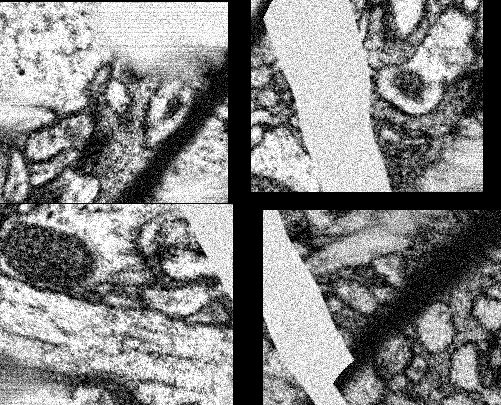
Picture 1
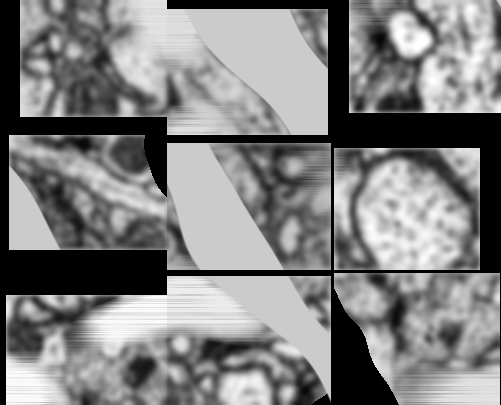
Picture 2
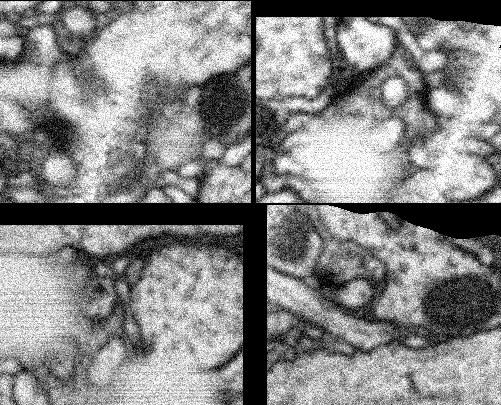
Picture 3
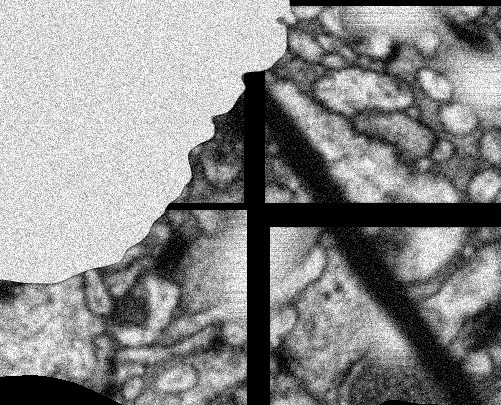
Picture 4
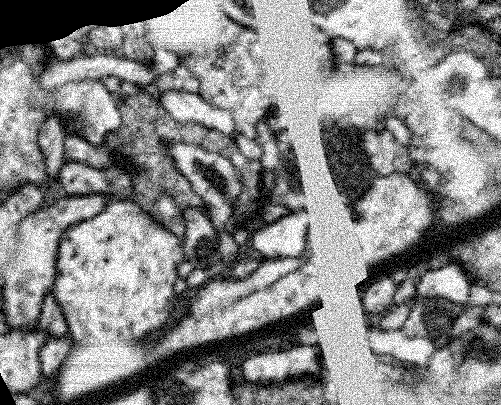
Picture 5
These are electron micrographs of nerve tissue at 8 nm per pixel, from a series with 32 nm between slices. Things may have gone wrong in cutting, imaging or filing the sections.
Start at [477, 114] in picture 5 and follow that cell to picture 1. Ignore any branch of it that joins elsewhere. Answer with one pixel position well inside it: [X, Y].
[448, 50]

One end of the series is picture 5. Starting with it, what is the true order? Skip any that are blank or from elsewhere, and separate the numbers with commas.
5, 1, 4, 3, 2

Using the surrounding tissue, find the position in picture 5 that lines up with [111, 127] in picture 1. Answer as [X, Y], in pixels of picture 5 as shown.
[149, 177]

